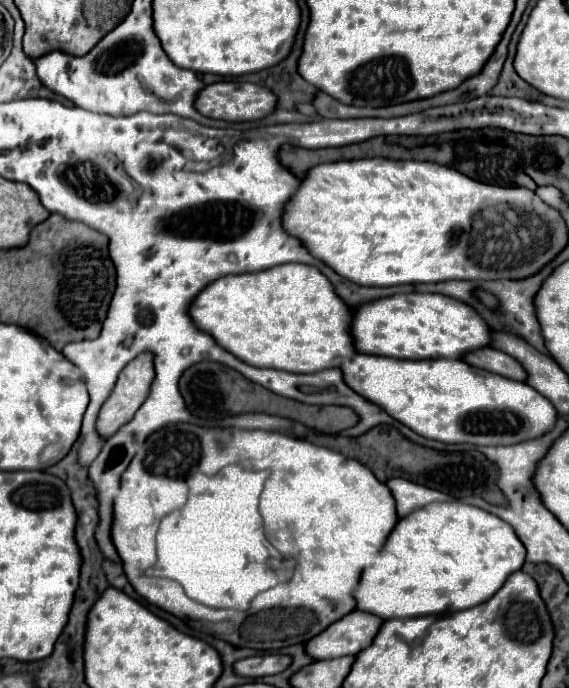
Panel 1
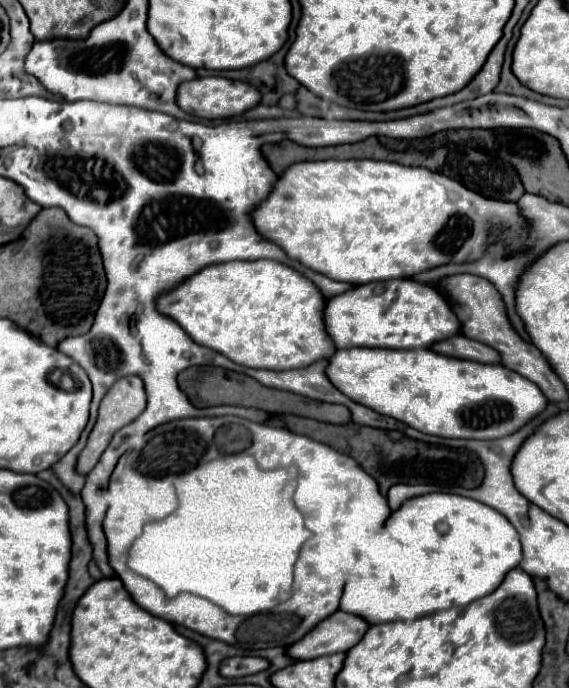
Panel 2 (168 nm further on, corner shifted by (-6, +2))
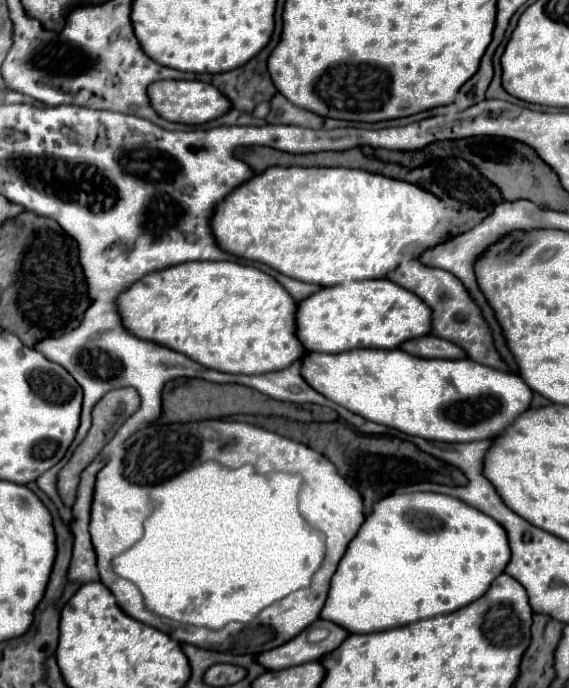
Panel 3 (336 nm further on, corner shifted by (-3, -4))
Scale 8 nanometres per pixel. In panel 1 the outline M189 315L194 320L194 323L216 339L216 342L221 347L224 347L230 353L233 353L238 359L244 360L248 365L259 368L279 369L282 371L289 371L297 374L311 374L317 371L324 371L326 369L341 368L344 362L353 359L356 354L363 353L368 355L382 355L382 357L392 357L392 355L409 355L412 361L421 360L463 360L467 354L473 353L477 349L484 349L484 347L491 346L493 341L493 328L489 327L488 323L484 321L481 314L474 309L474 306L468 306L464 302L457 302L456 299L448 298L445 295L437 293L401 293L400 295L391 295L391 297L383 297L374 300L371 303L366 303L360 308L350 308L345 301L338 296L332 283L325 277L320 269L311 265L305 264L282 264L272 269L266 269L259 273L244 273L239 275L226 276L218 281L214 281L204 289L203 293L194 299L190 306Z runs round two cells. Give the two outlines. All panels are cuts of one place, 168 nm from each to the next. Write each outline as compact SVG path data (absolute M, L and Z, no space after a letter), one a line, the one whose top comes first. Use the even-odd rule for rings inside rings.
M282 264L259 273L231 275L214 281L194 299L189 315L201 331L213 335L218 345L248 365L311 374L341 368L344 362L359 353L352 335L353 310L317 267Z
M401 293L355 308L352 335L355 347L368 355L409 355L412 361L463 360L477 349L491 346L493 328L481 314L464 302L437 293Z

